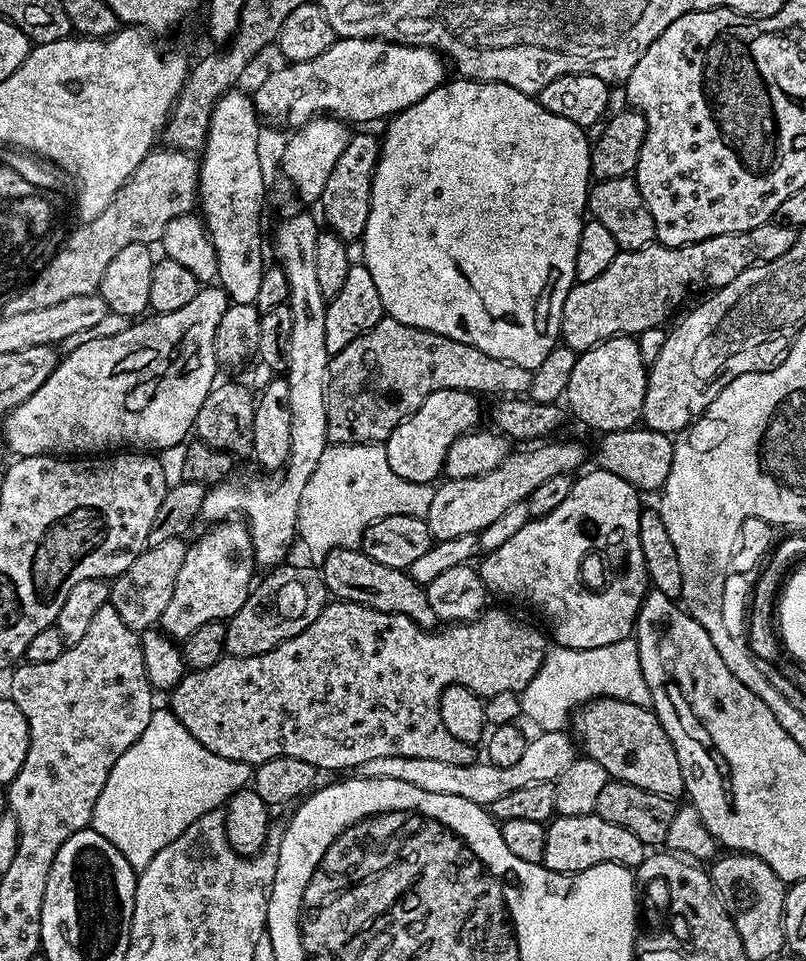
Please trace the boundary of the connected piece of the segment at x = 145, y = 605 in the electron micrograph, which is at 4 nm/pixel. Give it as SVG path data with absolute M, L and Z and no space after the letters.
M183 539L158 542L145 548L128 569L115 577L110 584L110 602L122 617L122 622L138 633L145 633L159 625L162 610L170 598L174 598L174 586L178 586L178 573L182 571L182 561L186 559L188 544Z

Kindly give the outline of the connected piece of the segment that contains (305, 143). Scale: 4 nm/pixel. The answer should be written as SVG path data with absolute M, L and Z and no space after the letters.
M325 114L312 117L291 135L292 137L284 144L284 153L280 156L280 172L292 183L297 198L304 203L301 205L312 206L319 201L326 186L326 178L330 178L334 165L338 163L338 157L342 154L342 150L346 150L353 133L345 121Z

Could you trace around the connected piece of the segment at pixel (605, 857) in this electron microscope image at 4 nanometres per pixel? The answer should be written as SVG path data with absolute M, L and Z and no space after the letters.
M598 815L561 816L547 825L546 850L544 851L545 868L552 872L581 872L590 870L590 866L599 864L620 864L623 868L636 870L646 859L646 845L642 838L630 834L630 830L622 830L622 826L614 826L614 822L606 822L606 818Z

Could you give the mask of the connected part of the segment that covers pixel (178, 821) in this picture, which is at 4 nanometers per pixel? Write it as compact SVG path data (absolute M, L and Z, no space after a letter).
M157 707L146 730L142 730L142 738L138 738L138 742L134 742L118 762L114 762L114 770L110 770L106 786L102 786L102 794L98 794L90 827L102 834L106 842L118 846L118 850L122 850L122 858L126 858L132 868L145 868L150 866L154 854L158 854L158 850L166 850L166 846L170 846L170 842L174 842L190 822L198 822L198 818L202 818L202 814L210 814L210 810L223 808L238 789L251 781L253 771L251 764L234 762L206 750L206 746L202 746L202 742L198 742L182 722L178 722L172 711L167 707Z

